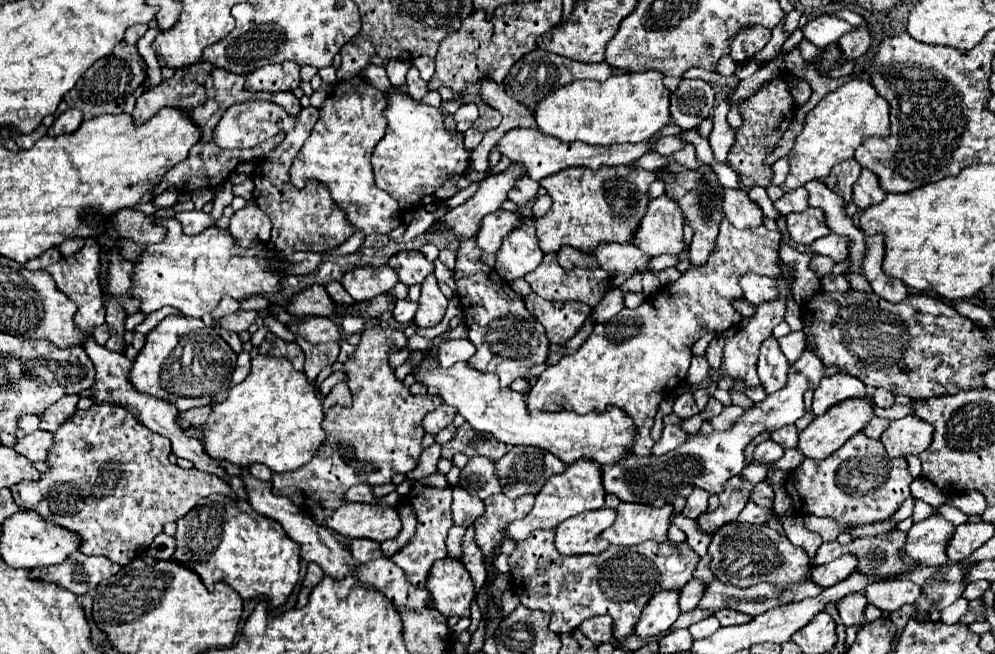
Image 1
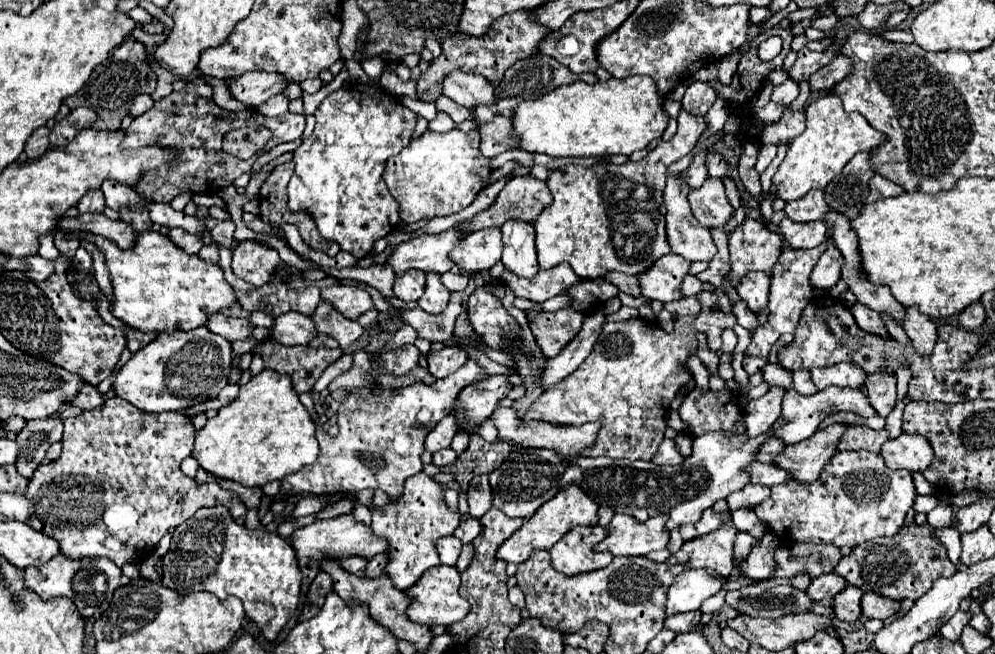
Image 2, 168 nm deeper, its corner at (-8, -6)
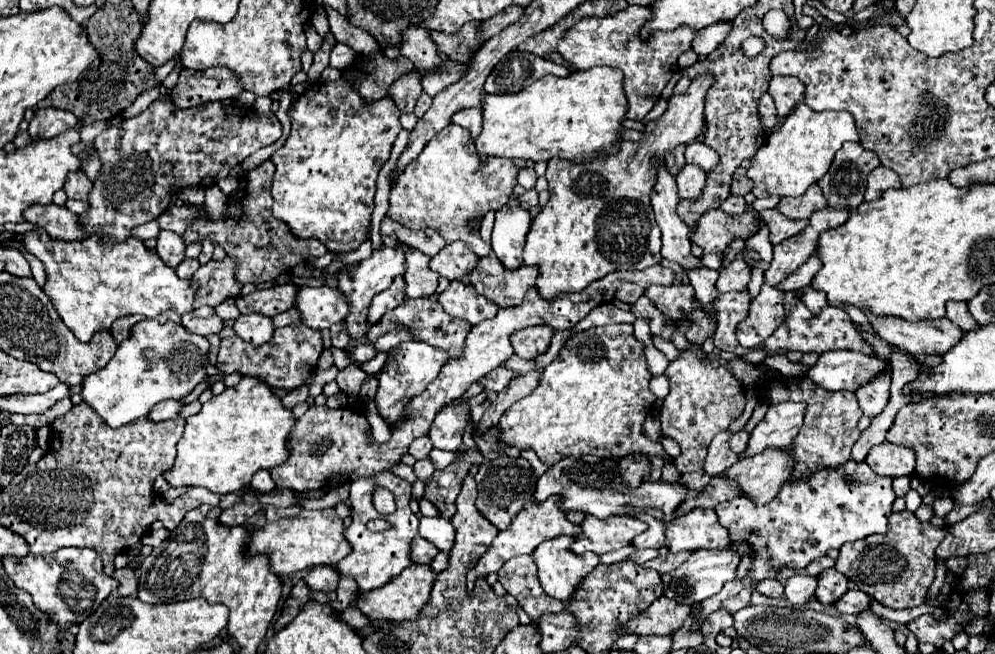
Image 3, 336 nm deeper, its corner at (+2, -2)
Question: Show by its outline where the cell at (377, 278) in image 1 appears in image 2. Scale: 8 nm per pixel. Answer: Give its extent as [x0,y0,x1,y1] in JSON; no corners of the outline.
[321,285,373,319]

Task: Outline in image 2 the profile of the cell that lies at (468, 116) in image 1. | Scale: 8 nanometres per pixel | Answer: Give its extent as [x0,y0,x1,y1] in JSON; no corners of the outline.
[475,53,597,123]

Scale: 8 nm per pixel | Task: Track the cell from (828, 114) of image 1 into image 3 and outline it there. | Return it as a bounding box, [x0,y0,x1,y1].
[747,103,859,197]

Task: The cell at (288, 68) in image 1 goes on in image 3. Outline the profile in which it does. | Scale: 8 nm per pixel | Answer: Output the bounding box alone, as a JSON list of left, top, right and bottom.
[167,69,243,109]

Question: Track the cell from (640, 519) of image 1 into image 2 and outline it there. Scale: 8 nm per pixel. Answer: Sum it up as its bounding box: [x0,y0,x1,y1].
[595,515,669,555]

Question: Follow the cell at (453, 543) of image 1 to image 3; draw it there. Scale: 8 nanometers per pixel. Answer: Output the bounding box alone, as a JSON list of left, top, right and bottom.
[411,537,437,565]

